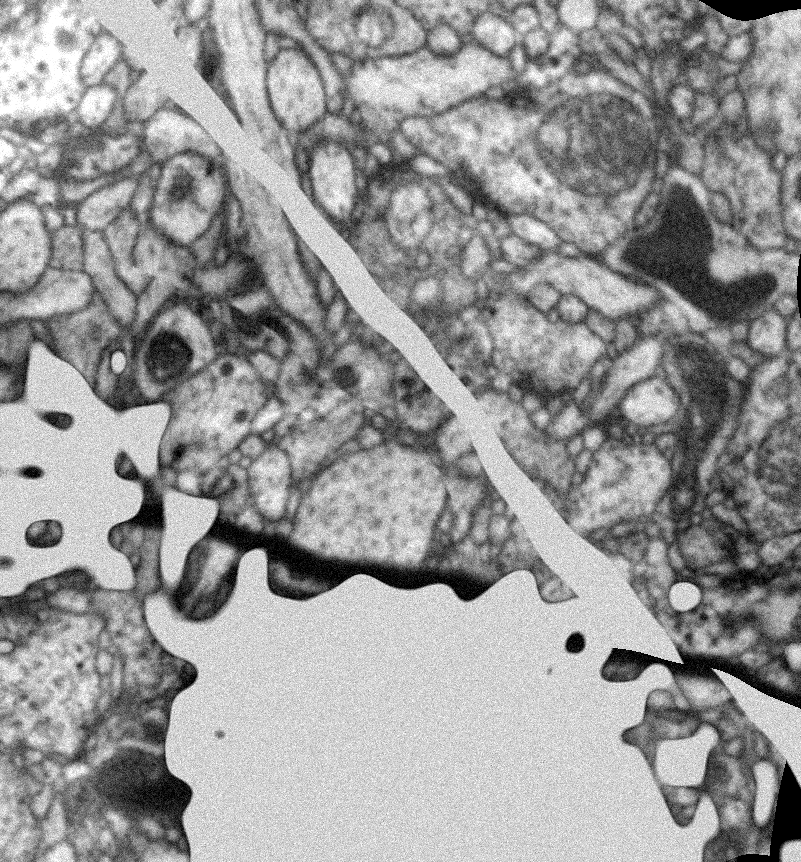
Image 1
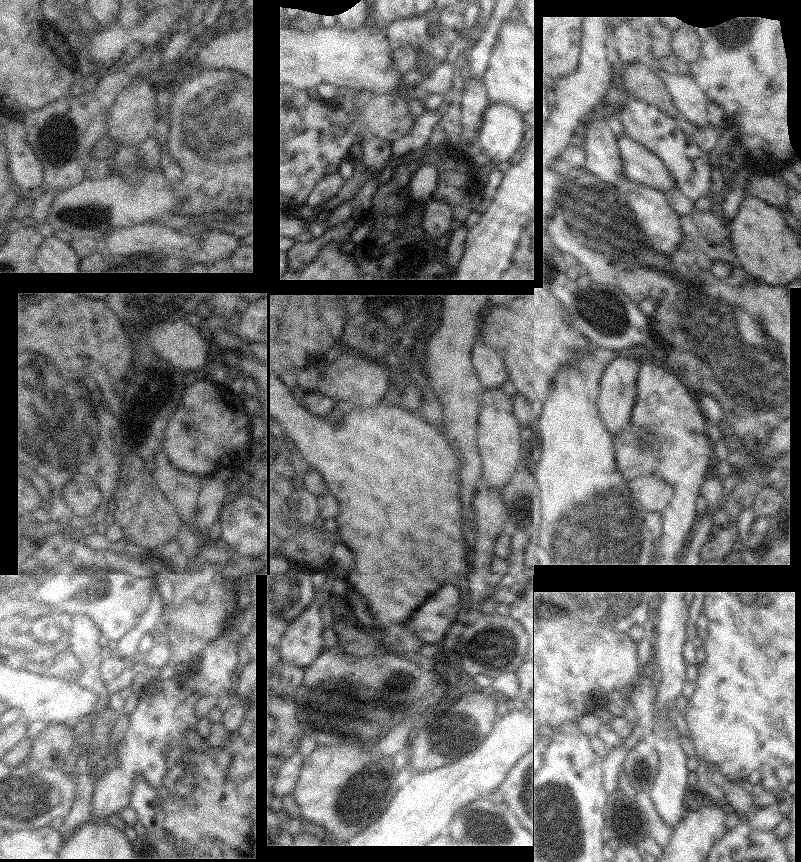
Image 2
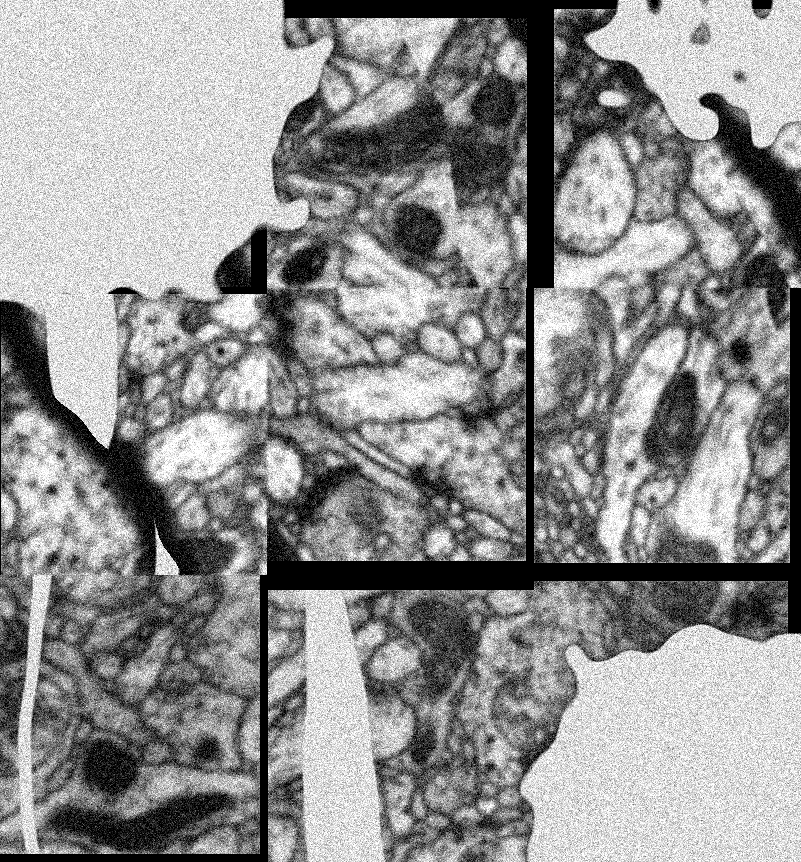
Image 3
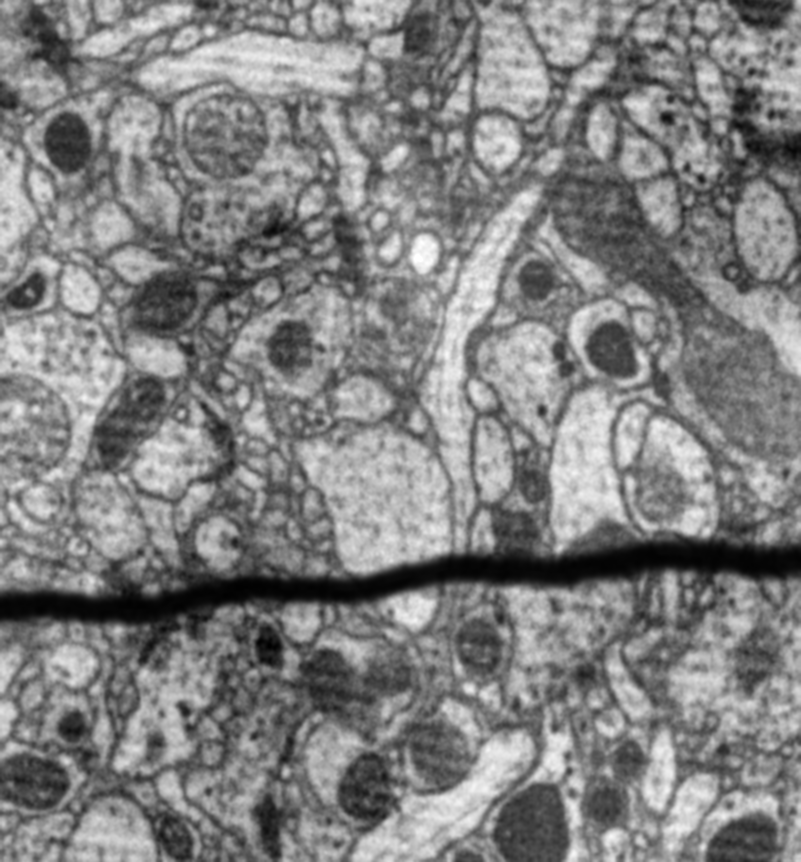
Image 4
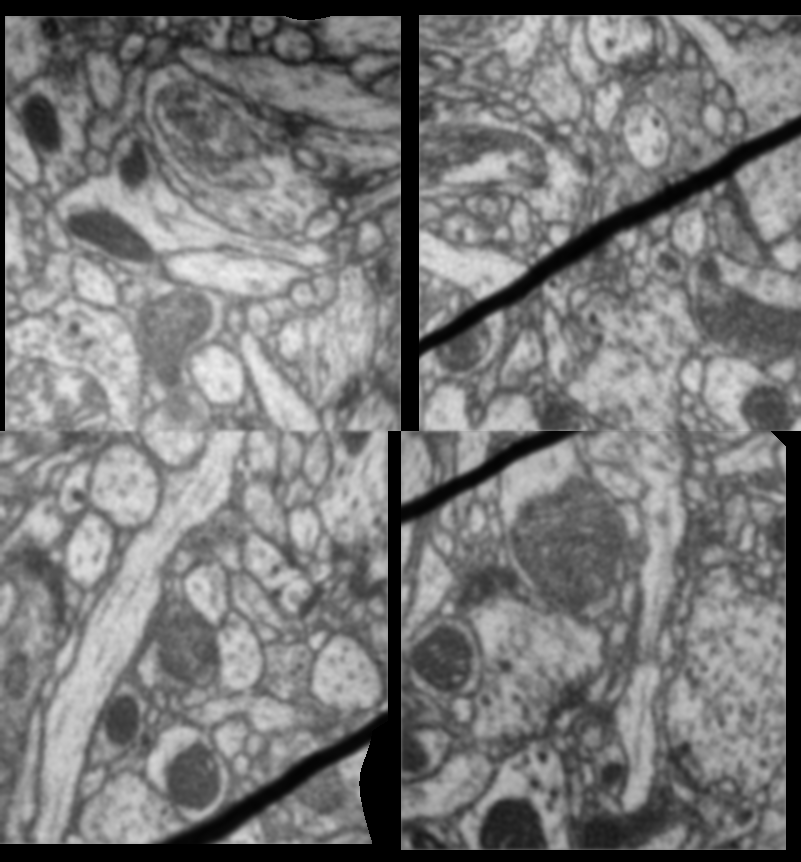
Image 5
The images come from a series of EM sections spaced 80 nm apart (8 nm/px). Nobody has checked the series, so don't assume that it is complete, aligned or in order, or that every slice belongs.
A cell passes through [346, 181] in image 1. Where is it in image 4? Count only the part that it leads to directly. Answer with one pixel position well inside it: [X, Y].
[496, 140]

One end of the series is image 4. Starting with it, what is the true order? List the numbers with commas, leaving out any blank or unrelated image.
4, 2, 5, 3, 1

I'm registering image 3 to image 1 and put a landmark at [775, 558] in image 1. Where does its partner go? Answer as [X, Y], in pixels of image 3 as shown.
[514, 804]

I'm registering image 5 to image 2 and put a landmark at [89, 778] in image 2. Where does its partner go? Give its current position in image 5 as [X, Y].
[508, 325]

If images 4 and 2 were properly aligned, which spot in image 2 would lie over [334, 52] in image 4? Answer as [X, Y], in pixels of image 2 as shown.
[361, 42]

